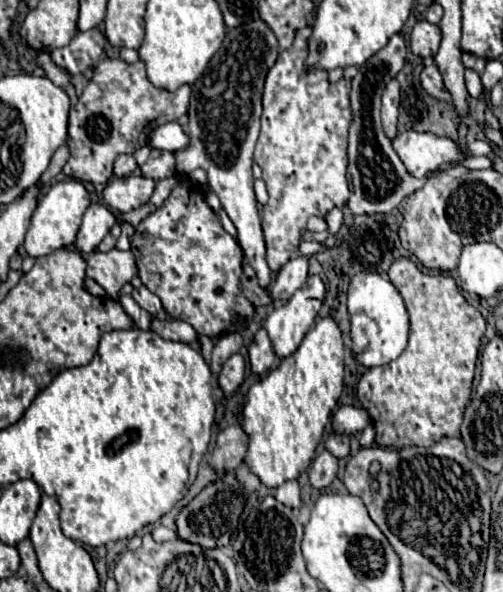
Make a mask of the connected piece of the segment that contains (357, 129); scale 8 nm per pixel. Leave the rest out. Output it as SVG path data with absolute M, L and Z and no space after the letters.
M396 33L388 41L384 49L380 49L368 63L360 65L360 71L352 79L352 113L354 121L350 127L350 139L348 139L348 181L350 181L350 199L348 205L352 205L352 215L386 215L394 207L400 205L404 197L414 193L424 179L414 179L408 175L406 167L402 165L400 157L392 149L390 139L382 131L380 123L380 99L386 83L396 77L396 73L402 69L406 59L406 43L404 35Z

